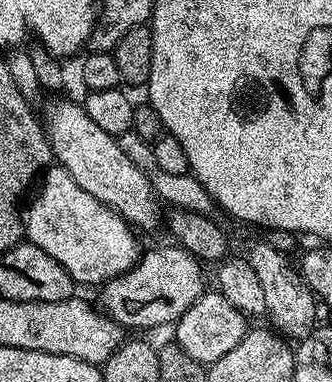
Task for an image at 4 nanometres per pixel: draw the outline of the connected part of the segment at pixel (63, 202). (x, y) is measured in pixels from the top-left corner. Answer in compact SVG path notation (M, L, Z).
M48 167L38 181L38 188L31 209L25 212L26 239L56 260L74 278L76 285L102 286L113 277L128 272L139 261L141 247L135 241L136 233L131 225L112 208L97 202L93 194L85 194L66 170Z

